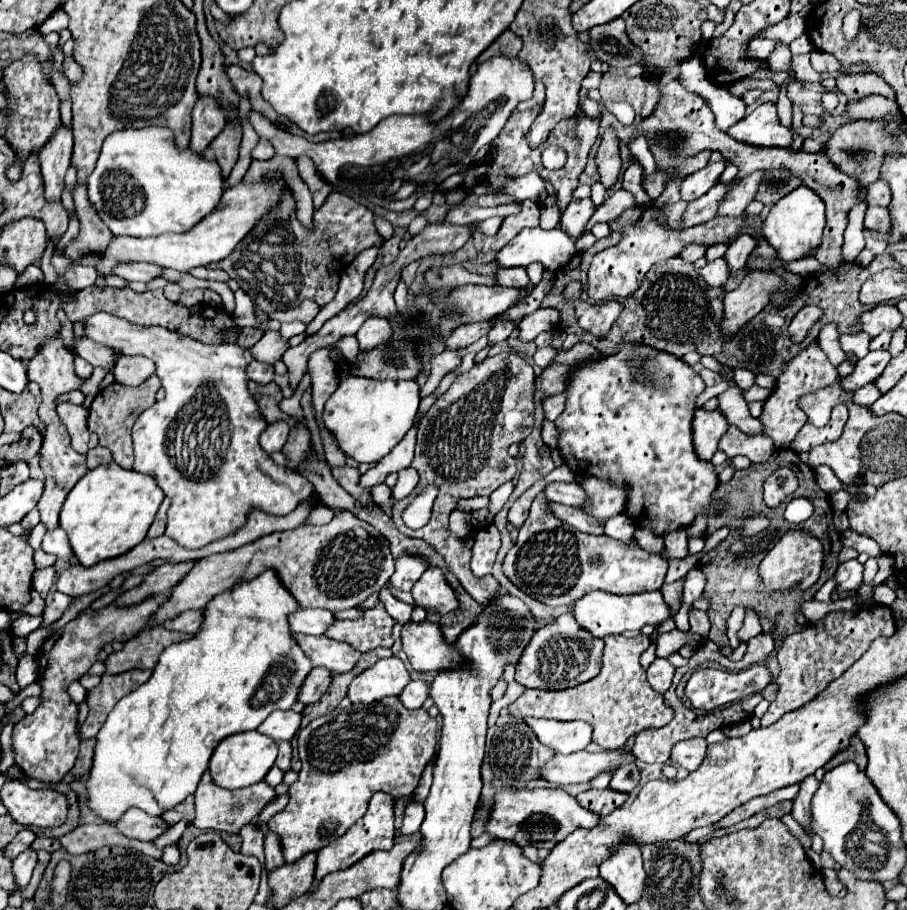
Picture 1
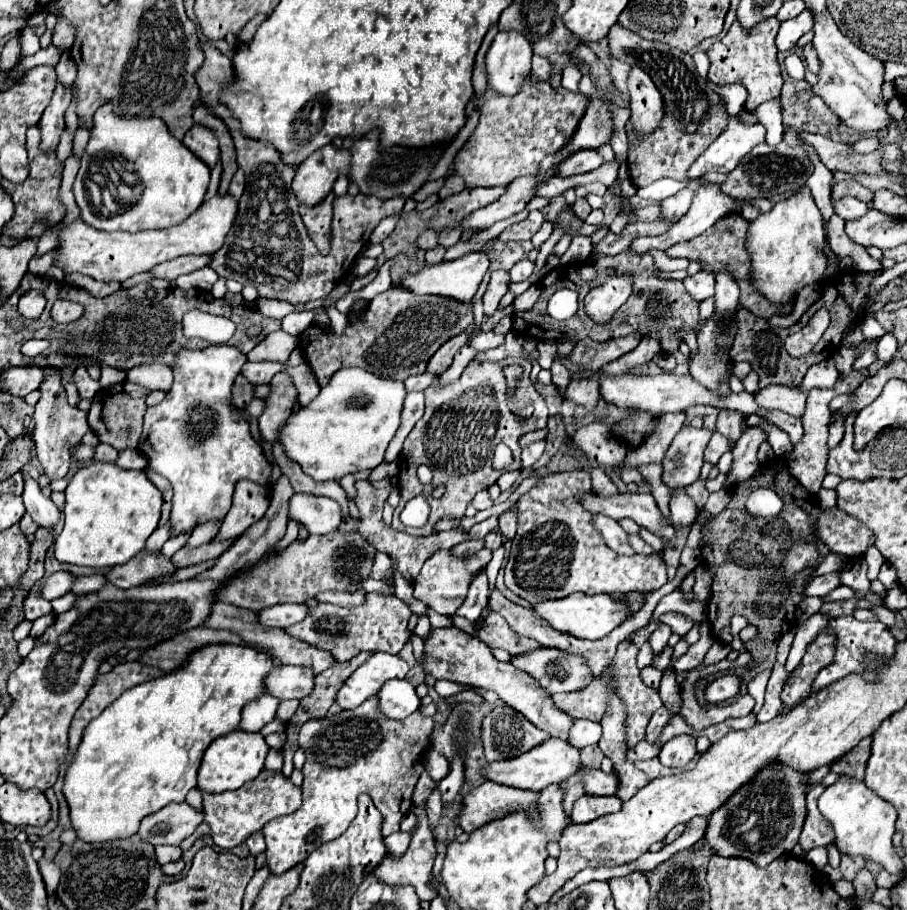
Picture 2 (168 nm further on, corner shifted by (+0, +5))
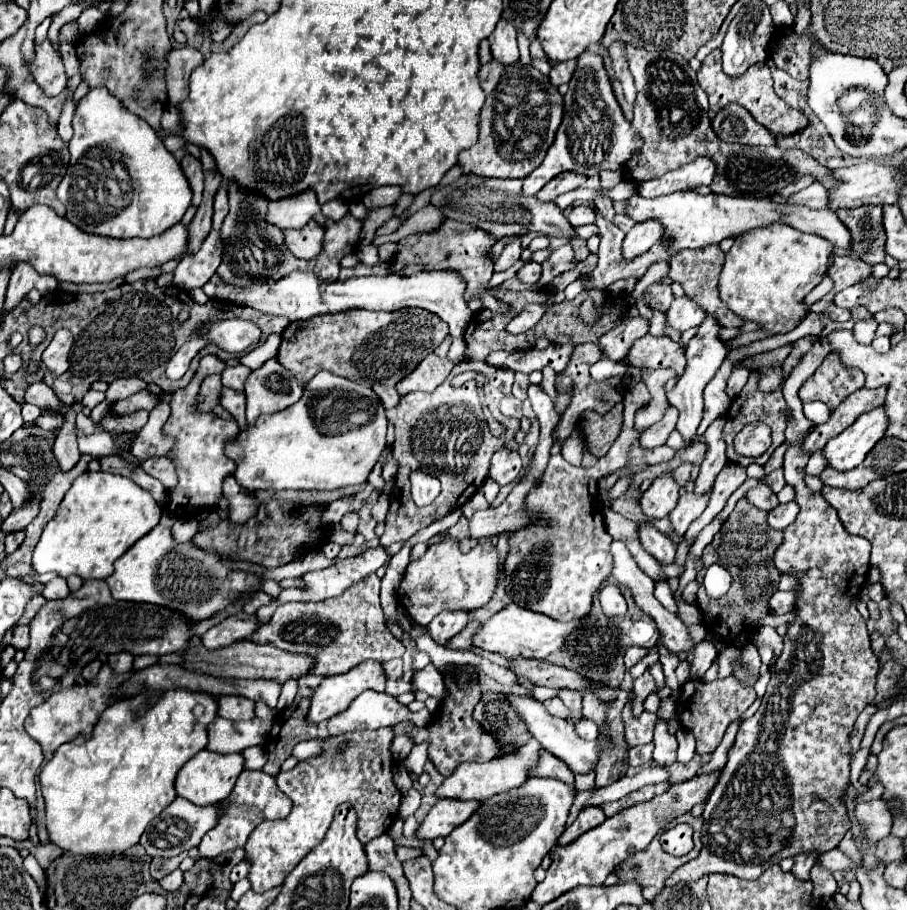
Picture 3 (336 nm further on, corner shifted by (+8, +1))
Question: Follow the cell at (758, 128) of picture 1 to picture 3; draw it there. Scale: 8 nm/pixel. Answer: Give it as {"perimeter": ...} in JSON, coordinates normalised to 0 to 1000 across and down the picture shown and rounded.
{"perimeter":[[[768,173],[768,177],[762,177],[751,186],[705,201],[702,210],[709,216],[729,216],[744,210],[757,210],[773,203],[784,203],[786,190],[788,190],[786,177],[782,177],[779,173]]]}

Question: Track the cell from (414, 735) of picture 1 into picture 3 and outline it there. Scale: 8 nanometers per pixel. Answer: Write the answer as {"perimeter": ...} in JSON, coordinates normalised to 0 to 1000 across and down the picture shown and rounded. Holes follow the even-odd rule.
{"perimeter":[[[433,801],[416,803],[389,803],[376,810],[358,812],[358,827],[338,836],[332,836],[321,847],[305,852],[305,865],[323,880],[321,893],[310,902],[292,902],[279,911],[270,926],[270,946],[277,948],[275,968],[281,981],[308,975],[325,951],[354,926],[358,920],[369,889],[376,882],[387,882],[394,891],[394,920],[405,929],[411,920],[429,913],[440,896],[442,871],[436,860],[429,865],[427,854],[413,856],[418,847],[433,843],[431,832]],[[413,856],[413,858],[411,858]],[[424,865],[424,867],[422,867]]]}

